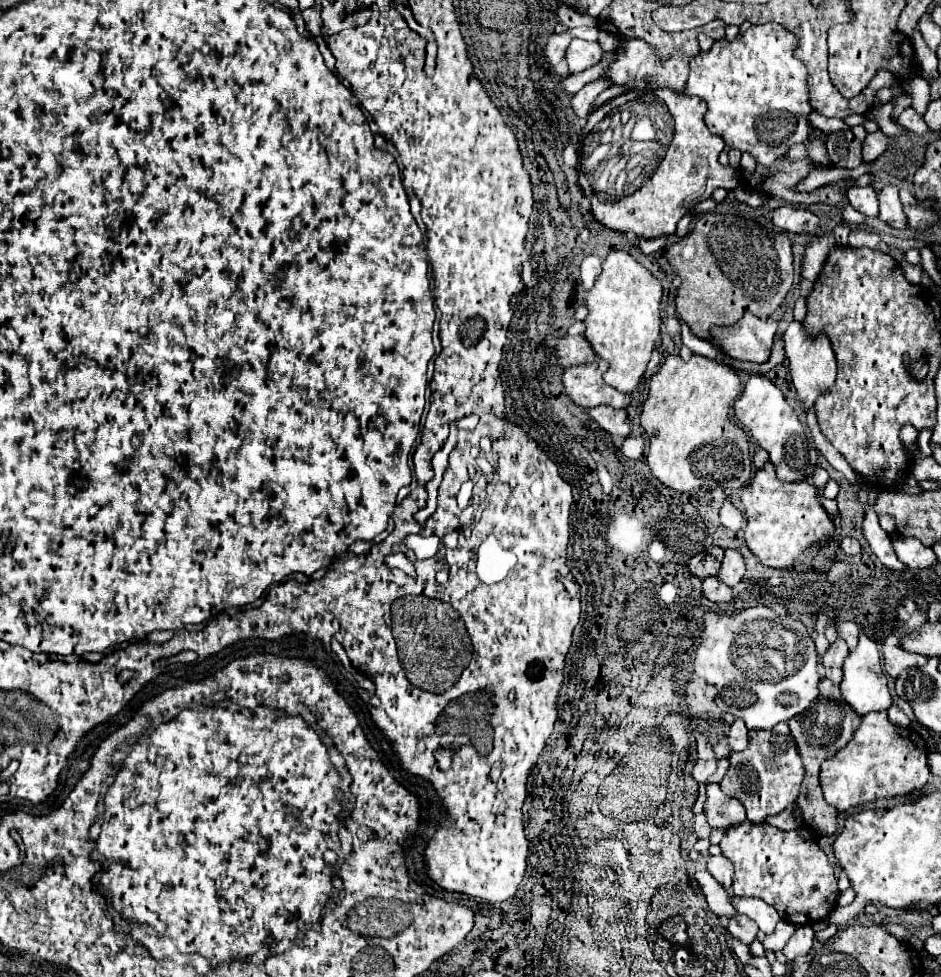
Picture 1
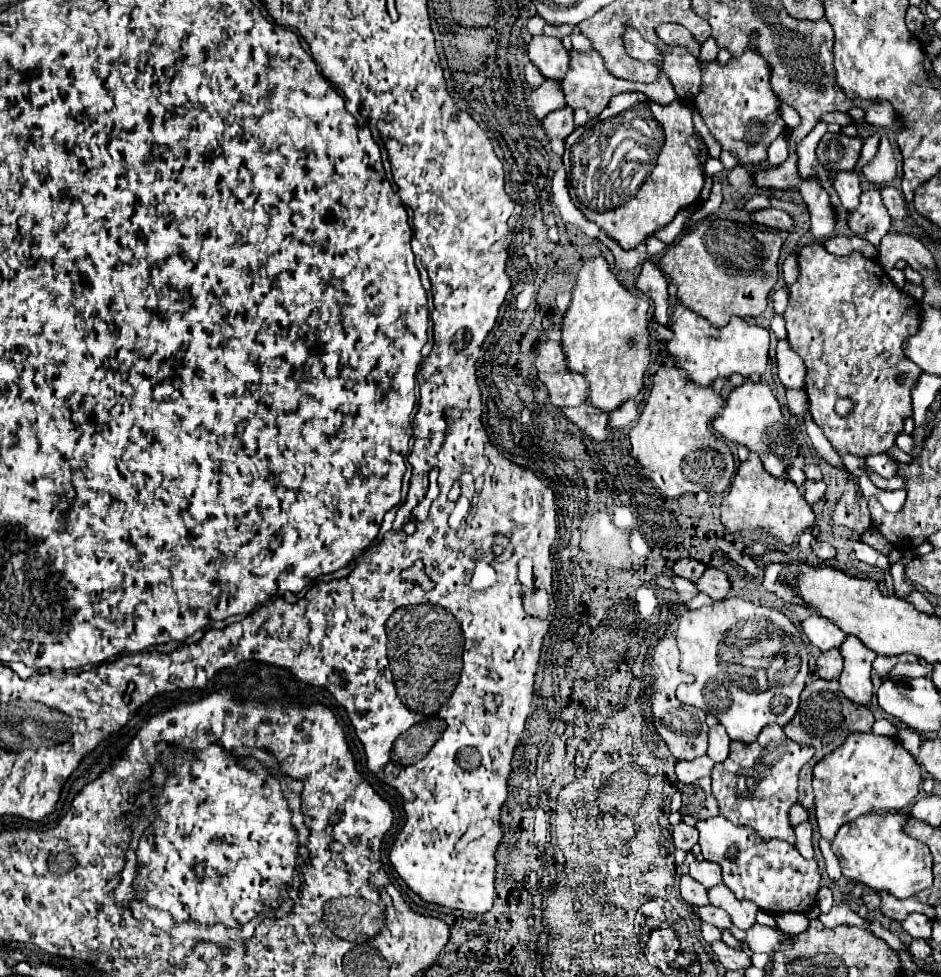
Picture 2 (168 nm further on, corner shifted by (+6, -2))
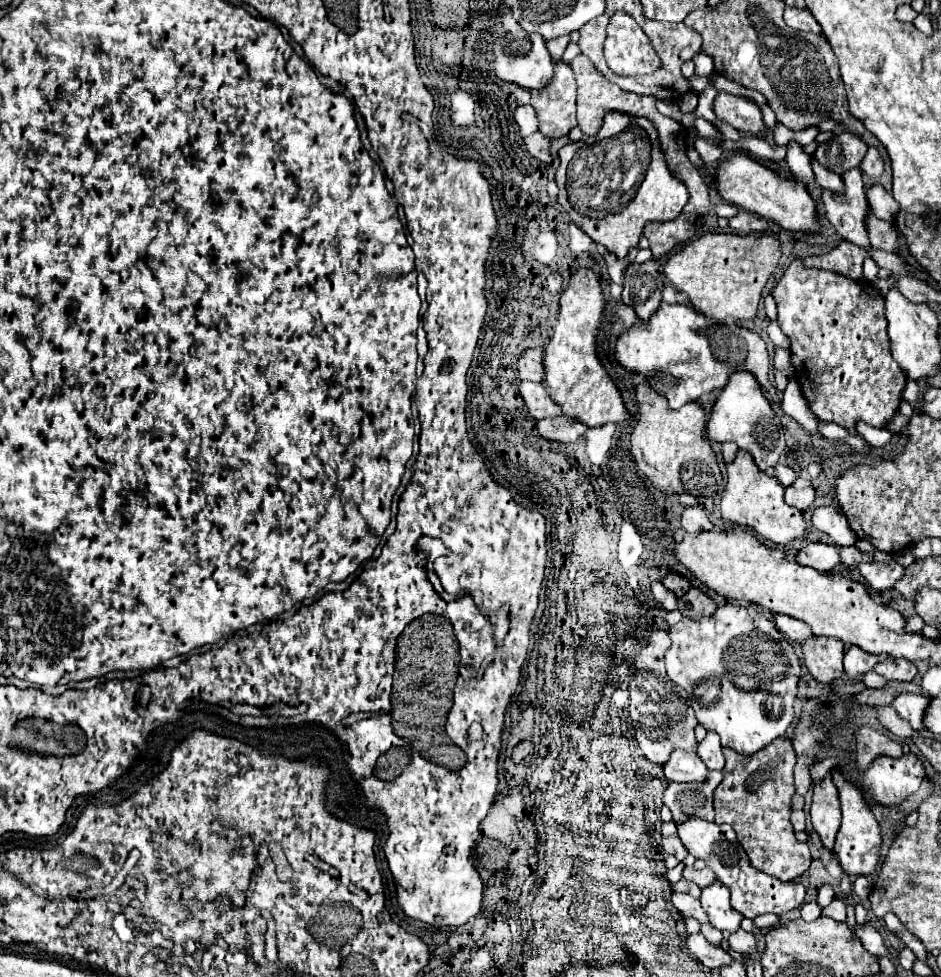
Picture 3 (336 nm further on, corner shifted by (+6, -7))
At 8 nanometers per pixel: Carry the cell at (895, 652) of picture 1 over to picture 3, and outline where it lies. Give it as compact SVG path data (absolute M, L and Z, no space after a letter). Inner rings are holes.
M886 659L874 671L888 681L912 681L918 673L916 665L908 659Z

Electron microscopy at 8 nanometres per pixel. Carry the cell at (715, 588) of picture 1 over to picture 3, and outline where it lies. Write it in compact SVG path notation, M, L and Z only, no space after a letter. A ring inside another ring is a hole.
M660 581L652 583L650 585L650 591L652 591L652 597L656 599L656 603L664 609L664 611L674 611L676 609L676 595L674 593L668 593L664 589L664 585L660 585Z

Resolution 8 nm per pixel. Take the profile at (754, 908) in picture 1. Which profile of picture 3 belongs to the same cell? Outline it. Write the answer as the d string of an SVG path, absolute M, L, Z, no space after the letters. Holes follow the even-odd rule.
M716 879L712 885L708 885L708 887L702 889L700 903L702 903L702 909L704 909L706 915L708 915L708 921L710 921L716 929L734 933L734 931L740 929L742 917L740 917L740 913L736 913L736 911L732 909L732 905L730 905L730 895L728 895L728 893L730 893L730 889Z

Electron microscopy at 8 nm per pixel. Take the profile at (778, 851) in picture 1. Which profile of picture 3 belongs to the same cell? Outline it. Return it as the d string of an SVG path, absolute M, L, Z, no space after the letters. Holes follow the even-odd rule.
M688 817L684 823L678 823L676 827L678 827L676 833L682 845L688 849L688 853L692 853L696 859L704 859L708 867L712 867L712 871L718 875L718 879L726 887L730 887L732 907L740 915L748 919L756 919L758 915L766 915L766 913L774 913L774 915L788 913L802 905L806 897L806 887L800 883L782 883L776 881L774 877L768 877L766 873L752 869L752 865L748 865L748 855L738 845L736 833L730 829L730 825L716 825L700 817Z

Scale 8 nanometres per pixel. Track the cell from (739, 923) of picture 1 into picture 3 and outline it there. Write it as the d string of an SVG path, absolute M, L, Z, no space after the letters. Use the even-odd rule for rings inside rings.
M674 891L672 897L670 897L670 901L672 901L672 905L678 909L678 913L680 913L682 917L694 917L694 919L698 919L700 923L708 921L704 909L700 909L700 901L698 901L698 899L694 899L694 897L686 895L686 893Z

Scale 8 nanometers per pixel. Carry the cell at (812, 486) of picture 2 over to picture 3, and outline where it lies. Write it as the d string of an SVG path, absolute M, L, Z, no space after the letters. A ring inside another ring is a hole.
M798 477L790 487L786 487L784 493L784 501L800 511L804 511L806 507L810 507L810 503L814 501L814 487L810 483L810 479Z

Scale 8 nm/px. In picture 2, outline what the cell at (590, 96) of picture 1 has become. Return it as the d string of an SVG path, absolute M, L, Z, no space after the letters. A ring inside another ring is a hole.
M564 106L562 110L550 112L542 120L542 126L544 126L544 130L548 132L550 138L566 138L566 136L570 136L572 130L574 130L574 108Z

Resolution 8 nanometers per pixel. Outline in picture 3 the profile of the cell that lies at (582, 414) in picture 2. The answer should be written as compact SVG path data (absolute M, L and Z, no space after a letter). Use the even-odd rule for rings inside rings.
M552 417L552 419L542 419L536 421L538 435L544 437L546 441L558 441L558 443L574 443L582 437L582 433L588 429L586 425L580 425L578 421L572 421L570 417Z

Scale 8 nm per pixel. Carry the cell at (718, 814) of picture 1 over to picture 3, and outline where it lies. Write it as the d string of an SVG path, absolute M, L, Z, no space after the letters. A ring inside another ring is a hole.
M708 771L708 777L700 783L670 783L664 791L662 801L672 811L676 823L692 815L714 821L712 795L720 781L722 771Z

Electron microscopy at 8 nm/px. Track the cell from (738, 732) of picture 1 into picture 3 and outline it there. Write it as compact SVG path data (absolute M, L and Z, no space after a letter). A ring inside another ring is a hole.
M708 733L706 739L698 745L696 753L698 753L698 757L704 761L704 765L708 769L722 771L724 755L722 755L722 747L720 747L720 737L716 737L716 733Z

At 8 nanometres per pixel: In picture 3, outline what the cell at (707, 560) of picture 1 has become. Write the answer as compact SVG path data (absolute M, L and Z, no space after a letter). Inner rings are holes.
M668 573L664 579L662 579L662 585L666 589L670 589L676 597L682 597L688 589L690 589L690 581L678 573Z

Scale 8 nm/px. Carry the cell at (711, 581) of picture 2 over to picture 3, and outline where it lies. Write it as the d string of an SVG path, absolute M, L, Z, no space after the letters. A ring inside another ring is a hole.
M692 587L684 597L678 599L678 611L690 619L702 619L706 615L712 615L716 611L716 605L706 593Z

